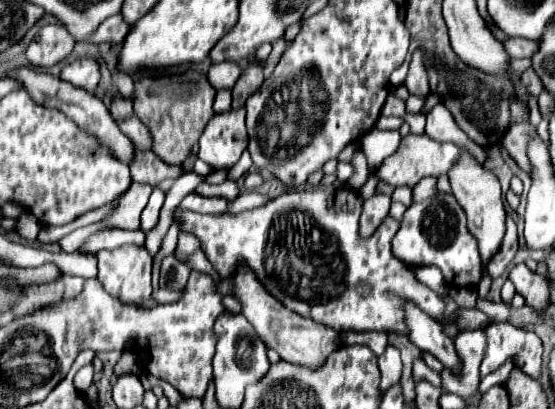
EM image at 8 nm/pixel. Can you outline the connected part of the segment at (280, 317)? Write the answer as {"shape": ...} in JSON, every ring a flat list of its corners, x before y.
{"shape":[[239,270,239,274,235,274,235,278,231,280,235,286,233,296,241,302,241,314,253,324,259,338,263,338,269,348,275,348,283,360,303,366,319,366,335,348,341,346,341,338,335,330,331,330,331,326,317,324,311,318,303,318,287,310,277,298,263,290,263,282,259,282,259,278,251,274,251,270]]}

